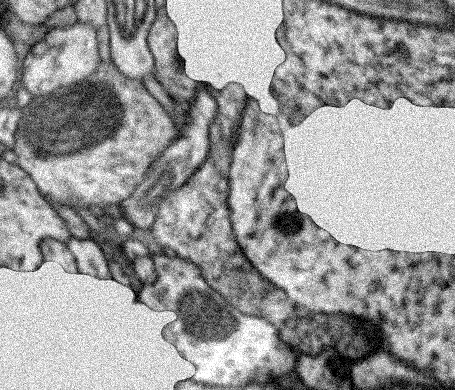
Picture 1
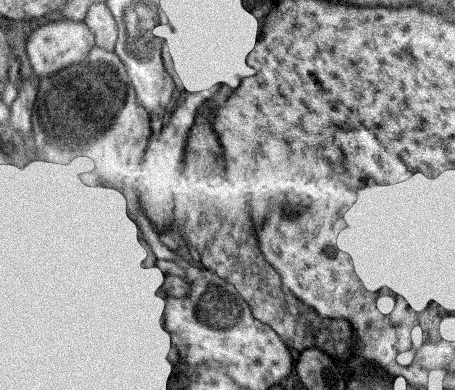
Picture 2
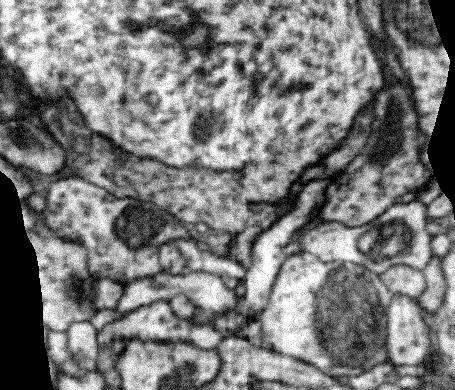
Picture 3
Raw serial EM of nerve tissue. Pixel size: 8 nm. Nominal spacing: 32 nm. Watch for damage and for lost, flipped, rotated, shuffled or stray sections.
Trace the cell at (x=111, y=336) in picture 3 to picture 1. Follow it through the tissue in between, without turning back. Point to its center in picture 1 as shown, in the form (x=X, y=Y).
(x=92, y=263)

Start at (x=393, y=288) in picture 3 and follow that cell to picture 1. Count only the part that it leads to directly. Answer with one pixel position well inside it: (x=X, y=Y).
(x=92, y=7)

